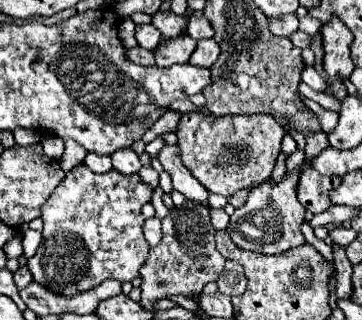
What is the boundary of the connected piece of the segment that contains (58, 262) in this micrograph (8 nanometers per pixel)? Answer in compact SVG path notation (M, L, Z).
M84 164L76 166L42 206L44 240L38 252L28 260L28 270L34 280L52 292L74 296L108 278L118 282L132 282L138 278L138 270L150 250L142 234L144 216L140 208L150 202L152 192L154 188L138 174L122 176L114 170L94 174Z

